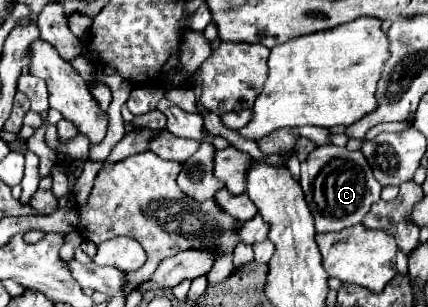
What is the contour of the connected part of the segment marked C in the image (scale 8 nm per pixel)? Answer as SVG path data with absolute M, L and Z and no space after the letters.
M320 146L308 154L302 162L300 186L304 190L308 208L316 220L318 232L344 230L354 224L360 224L368 214L370 206L380 200L380 182L374 178L372 168L368 166L364 154L360 150L350 152L338 146Z

